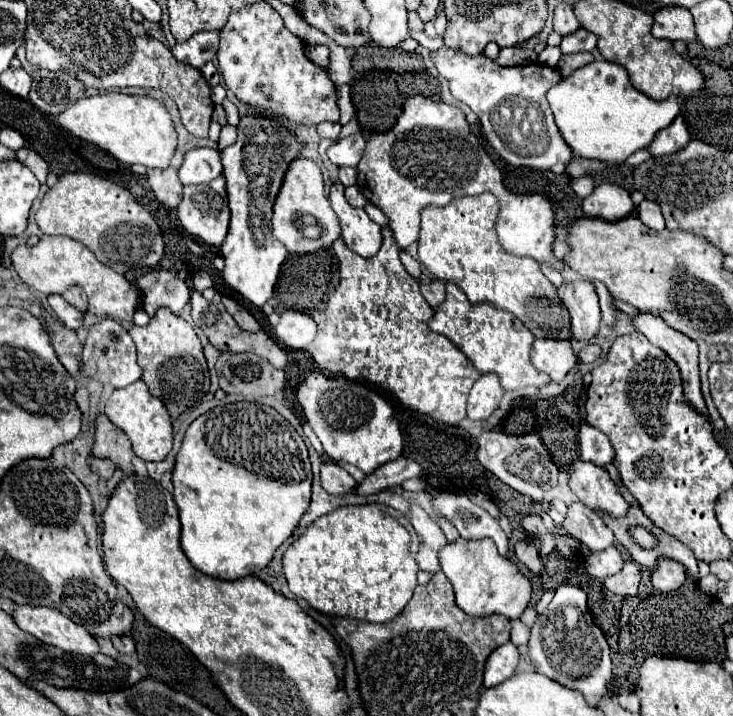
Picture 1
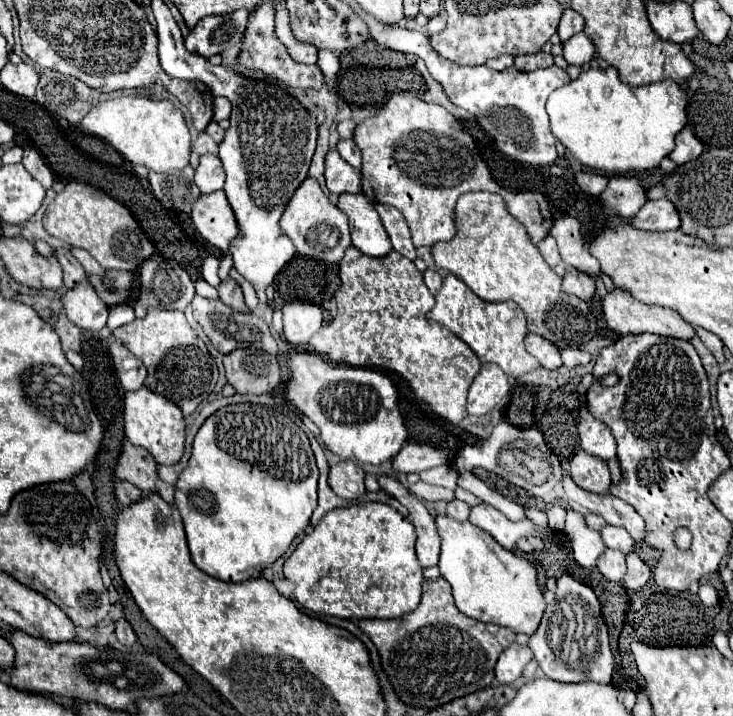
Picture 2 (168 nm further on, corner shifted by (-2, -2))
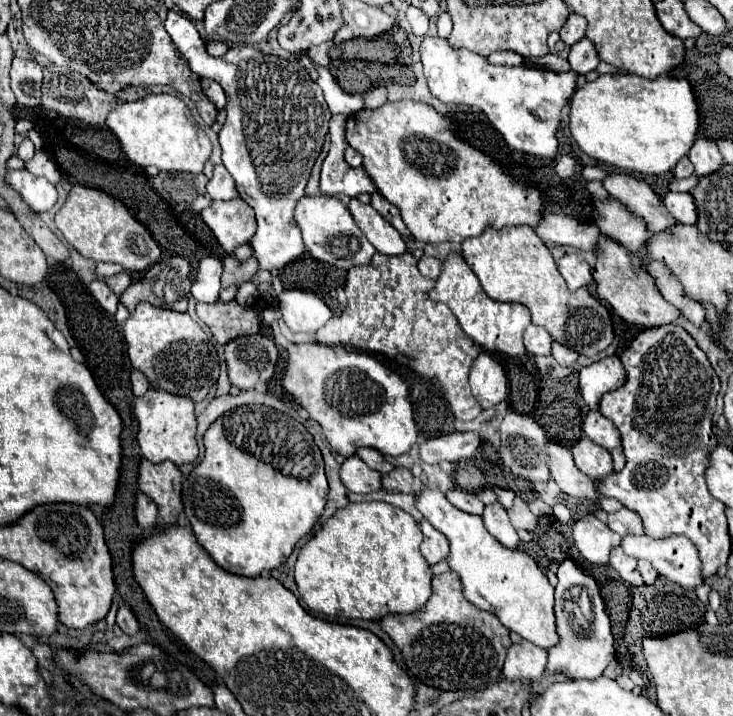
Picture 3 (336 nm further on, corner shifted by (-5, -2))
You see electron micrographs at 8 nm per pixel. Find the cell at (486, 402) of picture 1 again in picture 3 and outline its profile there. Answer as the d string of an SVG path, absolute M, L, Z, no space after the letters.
M480 353L470 371L472 395L482 409L490 409L508 399L508 375L504 365L488 353Z

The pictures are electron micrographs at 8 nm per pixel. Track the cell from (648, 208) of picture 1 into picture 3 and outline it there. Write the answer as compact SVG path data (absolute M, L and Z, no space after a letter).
M668 193L664 197L664 205L668 213L676 219L680 225L694 225L696 213L694 213L694 201L690 201L690 193Z

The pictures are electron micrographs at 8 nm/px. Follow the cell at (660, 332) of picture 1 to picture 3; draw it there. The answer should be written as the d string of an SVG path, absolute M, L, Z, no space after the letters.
M600 235L598 239L598 247L604 251L602 257L596 261L596 267L592 271L594 281L598 285L596 293L598 299L604 301L622 321L638 325L638 327L660 327L660 325L668 325L674 323L682 313L668 303L662 293L658 291L654 279L646 273L646 271L634 271L630 265L630 257L628 251L618 245L614 239Z

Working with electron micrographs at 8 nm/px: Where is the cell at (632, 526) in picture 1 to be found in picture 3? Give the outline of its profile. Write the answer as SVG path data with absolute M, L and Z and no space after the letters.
M550 443L548 445L548 465L550 465L550 473L554 481L566 495L584 499L584 501L594 501L606 513L616 513L622 509L620 501L600 495L596 491L594 481L590 481L590 477L586 477L582 471L576 469L572 461L572 453L566 447L558 443Z

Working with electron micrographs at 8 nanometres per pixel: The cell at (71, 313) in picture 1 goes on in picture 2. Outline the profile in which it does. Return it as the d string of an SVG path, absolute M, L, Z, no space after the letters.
M81 281L63 295L67 317L83 329L103 329L107 323L107 305L91 289L89 281Z

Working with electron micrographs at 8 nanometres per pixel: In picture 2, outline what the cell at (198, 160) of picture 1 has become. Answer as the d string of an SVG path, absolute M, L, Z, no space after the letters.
M201 155L201 163L195 169L195 183L201 193L213 193L217 189L223 189L225 171L217 155Z

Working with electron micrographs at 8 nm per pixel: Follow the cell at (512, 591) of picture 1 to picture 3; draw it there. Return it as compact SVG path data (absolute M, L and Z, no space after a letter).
M424 489L416 497L416 507L432 523L434 529L446 535L450 541L448 565L454 573L460 575L464 597L478 609L494 613L500 623L524 637L526 641L550 649L556 645L556 625L554 625L554 587L548 583L546 575L540 571L536 561L522 553L510 551L500 545L490 533L486 533L480 515L468 515L460 509L454 509L450 501L440 491Z

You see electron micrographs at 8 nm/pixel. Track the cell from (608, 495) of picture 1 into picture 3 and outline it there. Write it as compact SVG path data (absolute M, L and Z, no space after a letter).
M588 437L580 439L572 447L576 467L588 475L592 481L602 481L606 475L612 473L612 457L606 449L594 445Z

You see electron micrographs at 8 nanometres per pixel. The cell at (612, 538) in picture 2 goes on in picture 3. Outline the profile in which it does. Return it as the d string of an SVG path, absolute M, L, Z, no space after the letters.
M624 535L622 537L622 549L634 557L634 559L646 559L654 565L654 569L668 577L670 581L684 585L684 587L698 587L702 585L702 575L700 575L700 559L694 543L688 537L674 535L668 539L650 539L646 535Z

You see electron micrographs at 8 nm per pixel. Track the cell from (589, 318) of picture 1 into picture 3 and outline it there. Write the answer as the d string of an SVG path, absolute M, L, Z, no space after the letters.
M576 253L562 257L558 261L558 269L560 269L560 273L562 273L562 277L564 277L570 291L586 287L592 281L590 265L582 257L578 257Z

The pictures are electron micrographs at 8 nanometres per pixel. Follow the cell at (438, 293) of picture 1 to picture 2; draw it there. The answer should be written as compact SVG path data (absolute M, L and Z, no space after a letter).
M427 267L427 271L423 271L423 279L425 279L425 285L429 287L429 291L431 291L433 295L439 291L439 287L441 287L441 283L443 283L441 275L439 275L433 267Z

